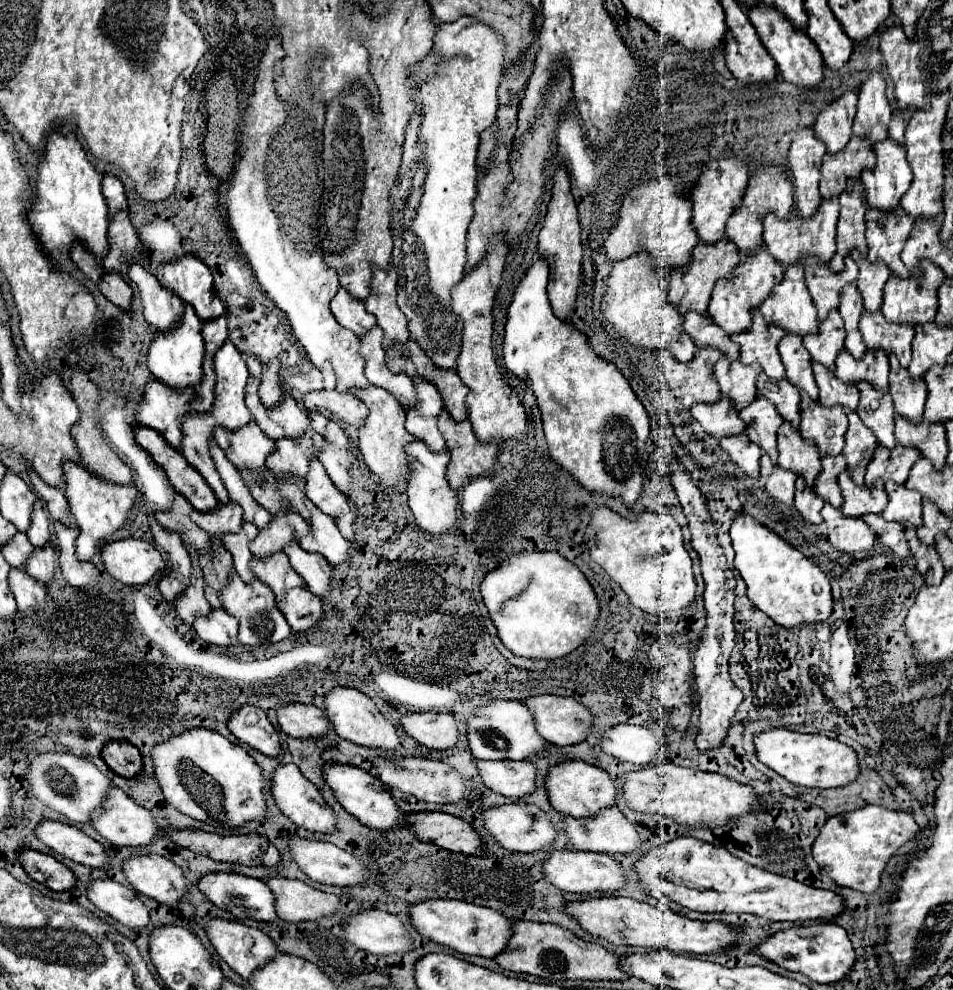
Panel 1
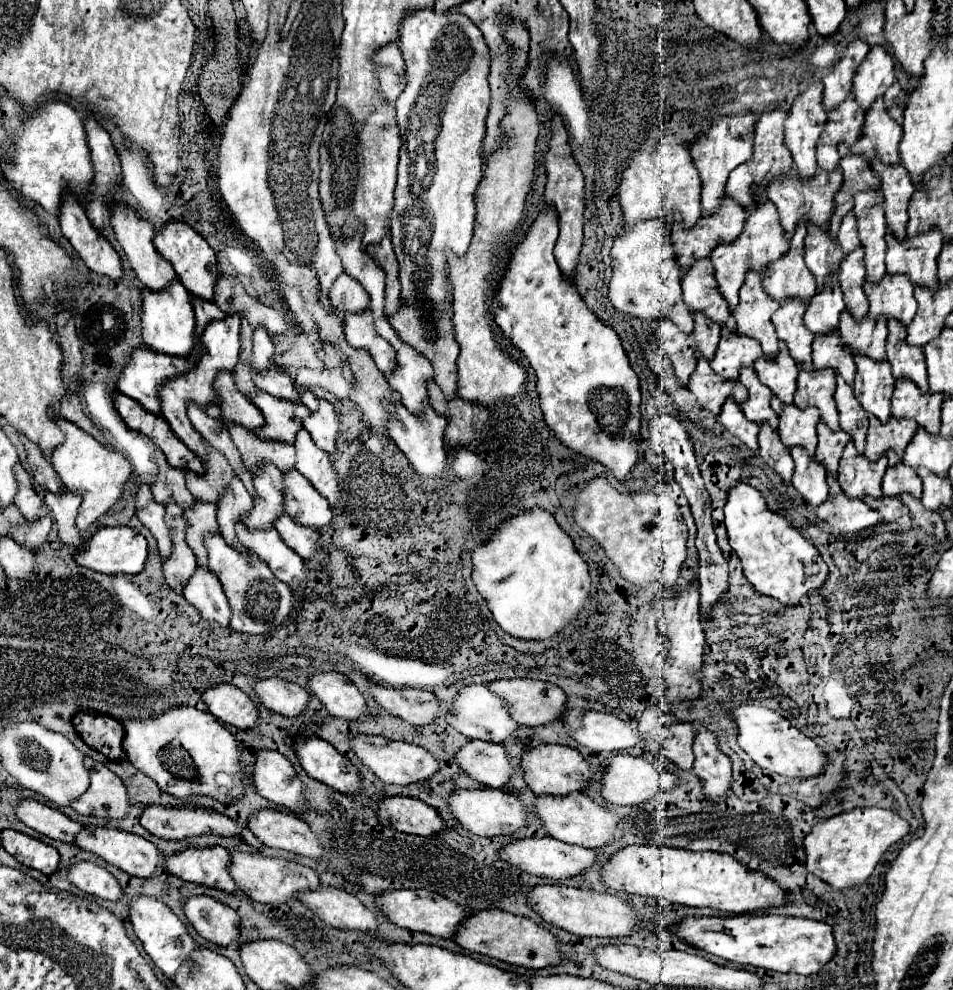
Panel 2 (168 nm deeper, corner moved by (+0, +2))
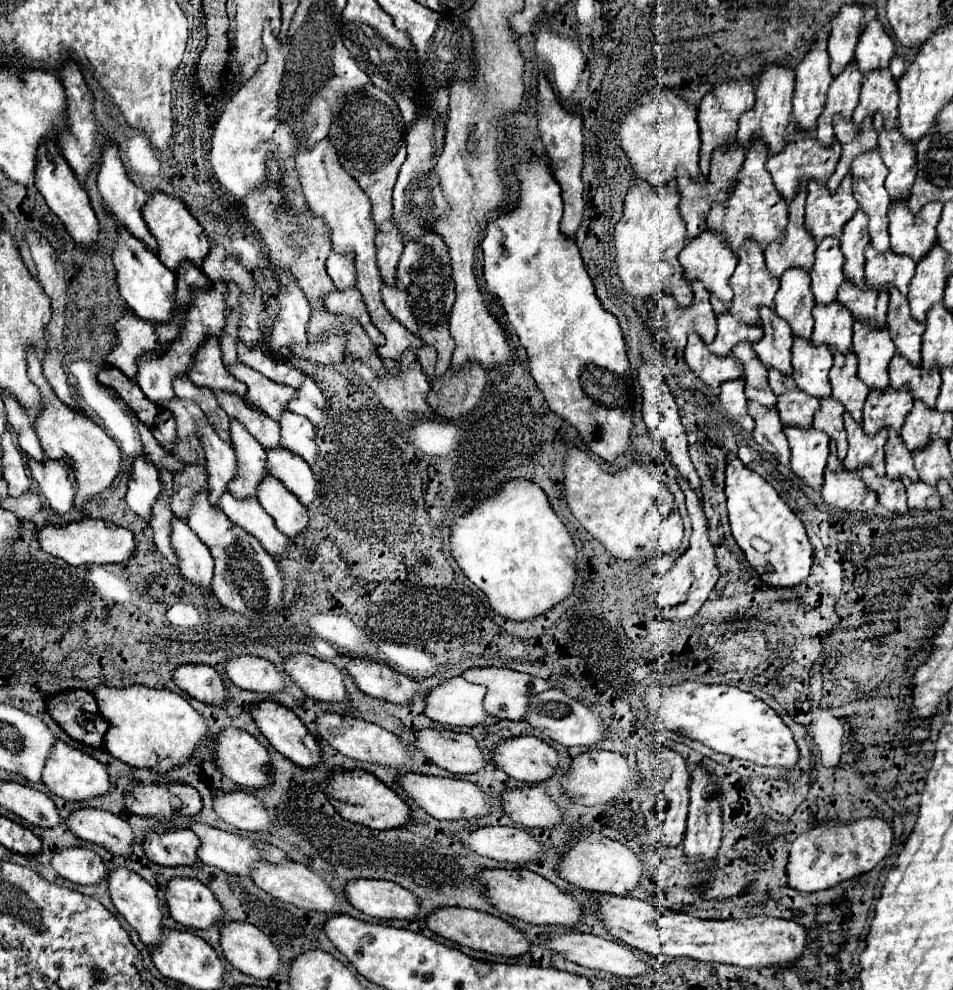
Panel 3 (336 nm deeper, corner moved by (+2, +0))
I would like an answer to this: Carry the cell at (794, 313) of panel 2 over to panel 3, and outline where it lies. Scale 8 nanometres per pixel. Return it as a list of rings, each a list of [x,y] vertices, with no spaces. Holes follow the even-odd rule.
[[[790,267],[780,277],[780,289],[774,299],[774,309],[780,317],[784,317],[794,335],[810,339],[812,335],[812,307],[814,295],[810,289],[810,275],[800,267]]]

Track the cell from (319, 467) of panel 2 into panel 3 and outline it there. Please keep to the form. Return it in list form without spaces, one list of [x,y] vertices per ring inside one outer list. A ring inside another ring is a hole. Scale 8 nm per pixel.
[[[288,409],[282,411],[278,423],[280,423],[280,445],[288,447],[290,451],[296,451],[296,455],[300,455],[312,465],[316,461],[314,425],[304,415],[296,415]]]

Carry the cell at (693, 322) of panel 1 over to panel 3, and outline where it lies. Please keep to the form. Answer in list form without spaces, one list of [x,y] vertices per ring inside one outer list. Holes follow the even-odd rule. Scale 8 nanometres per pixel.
[[[702,231],[696,239],[692,239],[678,255],[678,261],[680,265],[684,267],[684,275],[688,281],[692,279],[700,279],[706,289],[710,293],[714,293],[718,299],[724,301],[724,305],[730,305],[732,301],[732,289],[728,285],[728,277],[732,275],[732,271],[736,269],[736,263],[738,263],[738,255],[732,251],[732,247],[726,243],[724,235],[722,233],[716,233],[716,231]]]

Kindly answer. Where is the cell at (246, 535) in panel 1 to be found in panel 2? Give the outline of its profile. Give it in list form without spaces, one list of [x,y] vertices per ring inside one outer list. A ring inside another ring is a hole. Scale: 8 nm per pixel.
[[[234,477],[230,483],[230,489],[226,489],[226,497],[222,497],[222,505],[218,505],[218,525],[220,525],[220,535],[226,539],[228,545],[236,545],[236,525],[244,521],[244,517],[252,511],[254,501],[246,493],[242,481]]]

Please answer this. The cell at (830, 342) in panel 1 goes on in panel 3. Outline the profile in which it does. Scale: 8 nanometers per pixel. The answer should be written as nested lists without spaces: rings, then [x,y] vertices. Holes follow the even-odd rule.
[[[826,237],[816,247],[816,261],[810,269],[812,277],[812,291],[816,297],[816,303],[832,303],[836,299],[836,291],[840,283],[844,281],[842,265],[844,255],[840,251],[840,239],[838,237]]]

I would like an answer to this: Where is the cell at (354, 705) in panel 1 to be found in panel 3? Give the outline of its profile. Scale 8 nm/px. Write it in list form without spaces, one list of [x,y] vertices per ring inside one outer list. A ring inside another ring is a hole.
[[[296,653],[284,659],[284,671],[290,679],[306,691],[308,697],[318,701],[338,703],[346,699],[342,675],[334,663],[322,661],[308,653]]]

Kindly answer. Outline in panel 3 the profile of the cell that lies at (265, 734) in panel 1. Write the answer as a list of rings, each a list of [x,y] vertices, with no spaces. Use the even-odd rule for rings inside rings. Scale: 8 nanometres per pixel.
[[[202,663],[178,665],[172,671],[172,681],[190,697],[204,703],[220,705],[228,697],[222,675],[218,675],[216,669],[212,669],[210,665],[202,665]]]

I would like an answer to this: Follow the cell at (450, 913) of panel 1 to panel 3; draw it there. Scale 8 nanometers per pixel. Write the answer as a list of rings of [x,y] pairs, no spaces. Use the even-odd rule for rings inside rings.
[[[354,879],[344,887],[346,901],[376,919],[412,919],[418,915],[416,897],[392,881]]]

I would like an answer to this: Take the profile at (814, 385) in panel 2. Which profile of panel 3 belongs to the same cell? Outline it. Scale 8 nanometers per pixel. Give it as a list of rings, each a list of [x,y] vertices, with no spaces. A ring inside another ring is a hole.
[[[794,337],[792,343],[792,367],[796,385],[814,397],[828,397],[830,383],[828,371],[832,367],[832,351],[824,345],[814,345],[810,339]]]

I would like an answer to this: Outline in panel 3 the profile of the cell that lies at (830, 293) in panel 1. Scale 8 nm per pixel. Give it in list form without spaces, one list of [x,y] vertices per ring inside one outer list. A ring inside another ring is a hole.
[[[852,173],[842,179],[836,193],[830,193],[824,183],[808,183],[806,227],[812,231],[816,243],[828,235],[840,237],[844,223],[856,213],[856,209],[858,203],[852,195]]]

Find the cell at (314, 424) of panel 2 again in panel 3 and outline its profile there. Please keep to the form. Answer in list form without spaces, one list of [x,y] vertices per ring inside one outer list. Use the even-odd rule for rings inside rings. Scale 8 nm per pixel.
[[[304,375],[304,381],[300,385],[300,389],[296,389],[296,397],[290,399],[288,411],[292,413],[298,413],[298,415],[304,415],[308,417],[314,427],[320,425],[320,421],[324,419],[324,411],[326,411],[326,401],[324,401],[324,395],[320,393],[320,389],[316,387],[316,383]]]

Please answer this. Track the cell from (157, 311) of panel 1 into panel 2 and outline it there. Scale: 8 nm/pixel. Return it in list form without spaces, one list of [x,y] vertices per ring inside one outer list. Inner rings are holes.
[[[116,205],[114,213],[112,213],[112,227],[114,227],[114,233],[116,233],[116,239],[118,239],[120,247],[124,249],[124,253],[126,253],[126,257],[130,261],[130,267],[136,273],[136,279],[140,281],[140,285],[144,289],[148,289],[148,291],[164,291],[172,281],[178,279],[174,269],[170,269],[170,265],[166,265],[166,261],[162,261],[162,257],[158,257],[158,251],[152,245],[154,227],[148,221],[138,219],[134,209]]]

